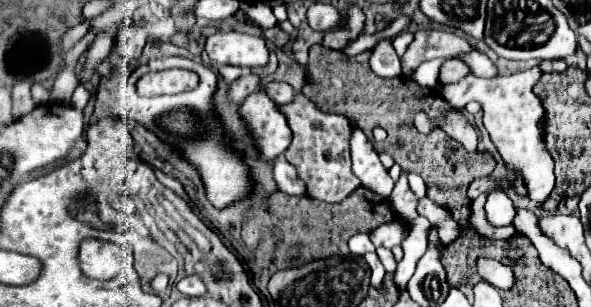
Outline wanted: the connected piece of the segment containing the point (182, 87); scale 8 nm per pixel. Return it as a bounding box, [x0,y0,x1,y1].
[138,69,198,97]

